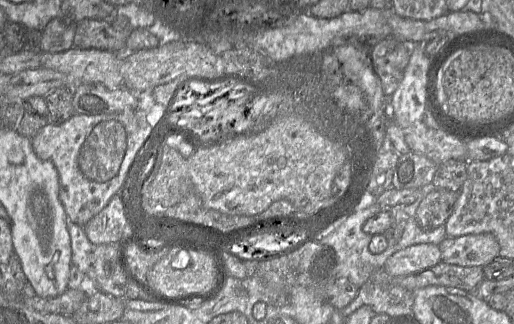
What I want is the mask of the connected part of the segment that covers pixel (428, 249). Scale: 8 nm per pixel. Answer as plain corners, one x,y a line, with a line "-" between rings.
418,244
407,247
391,255
383,269
391,276
408,276
422,272
441,262
438,245

